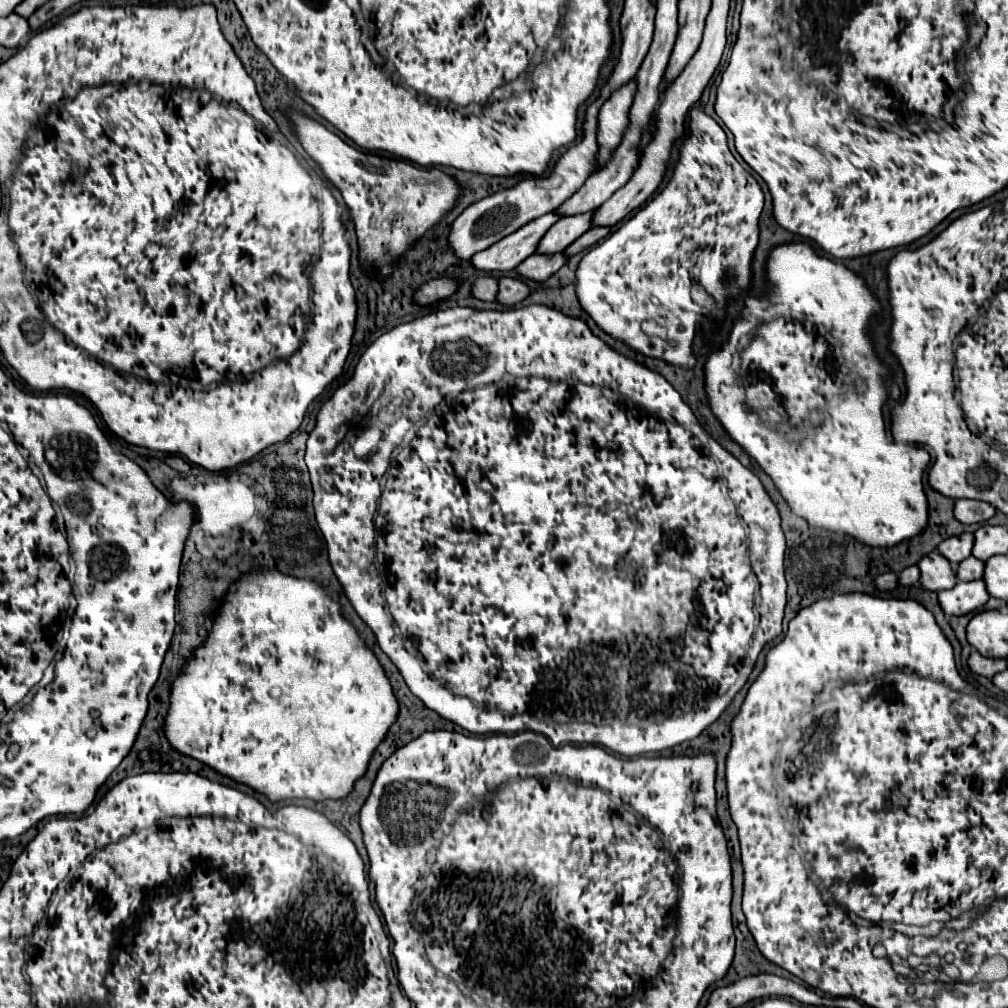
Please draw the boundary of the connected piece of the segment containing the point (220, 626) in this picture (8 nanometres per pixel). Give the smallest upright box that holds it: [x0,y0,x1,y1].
[165,571,397,801]

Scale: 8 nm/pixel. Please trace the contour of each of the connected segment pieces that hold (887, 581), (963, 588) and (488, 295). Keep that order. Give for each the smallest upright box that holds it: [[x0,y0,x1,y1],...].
[[875,573,899,591],[939,581,989,615],[473,277,499,301]]

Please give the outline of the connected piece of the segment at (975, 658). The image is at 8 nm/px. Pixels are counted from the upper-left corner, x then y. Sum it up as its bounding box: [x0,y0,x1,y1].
[969,651,1007,677]

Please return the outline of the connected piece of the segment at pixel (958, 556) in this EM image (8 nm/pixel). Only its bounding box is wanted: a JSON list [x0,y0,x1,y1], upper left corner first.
[937,533,973,565]

